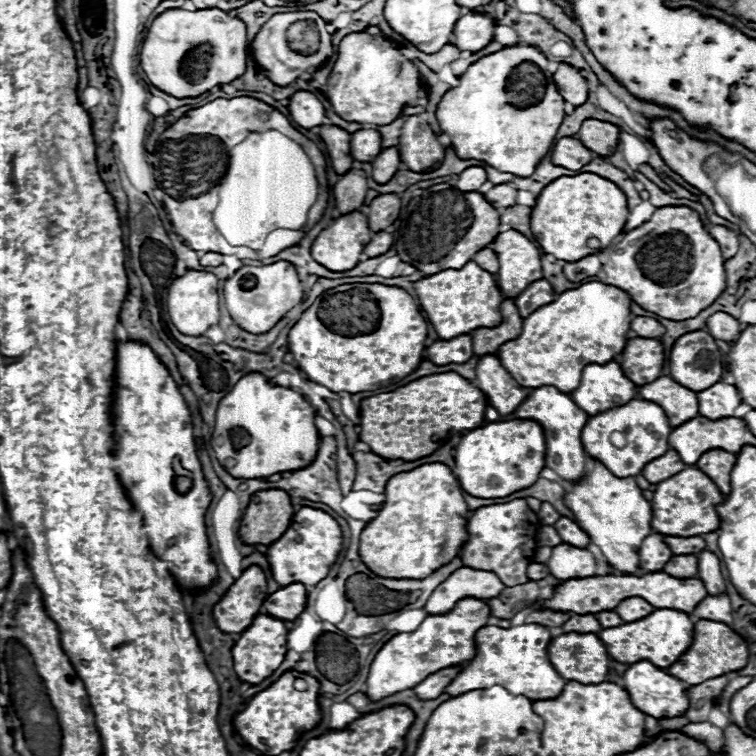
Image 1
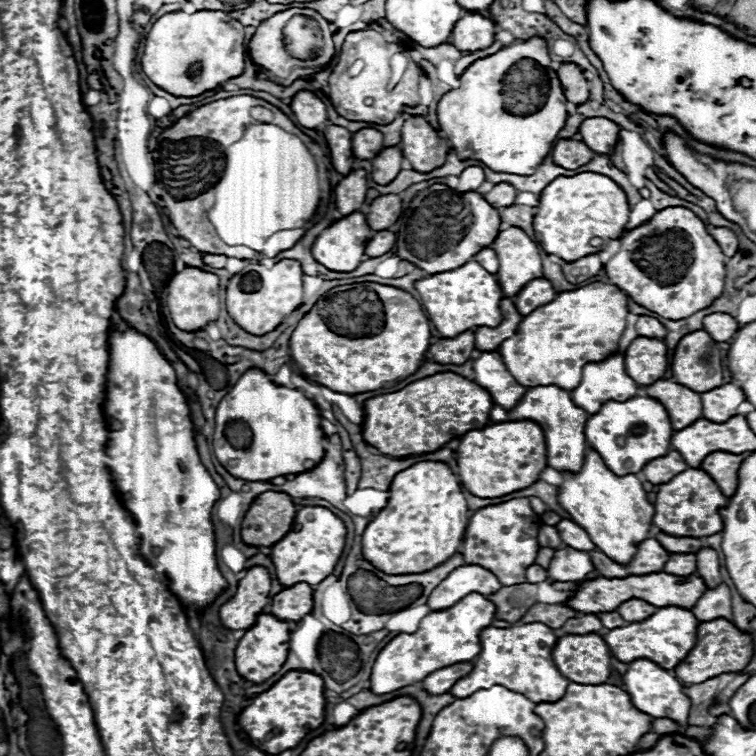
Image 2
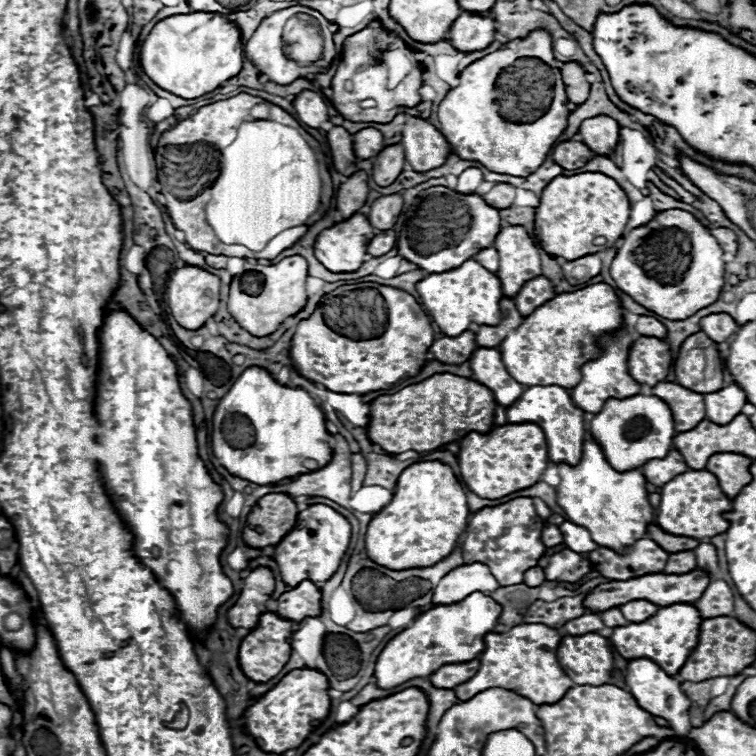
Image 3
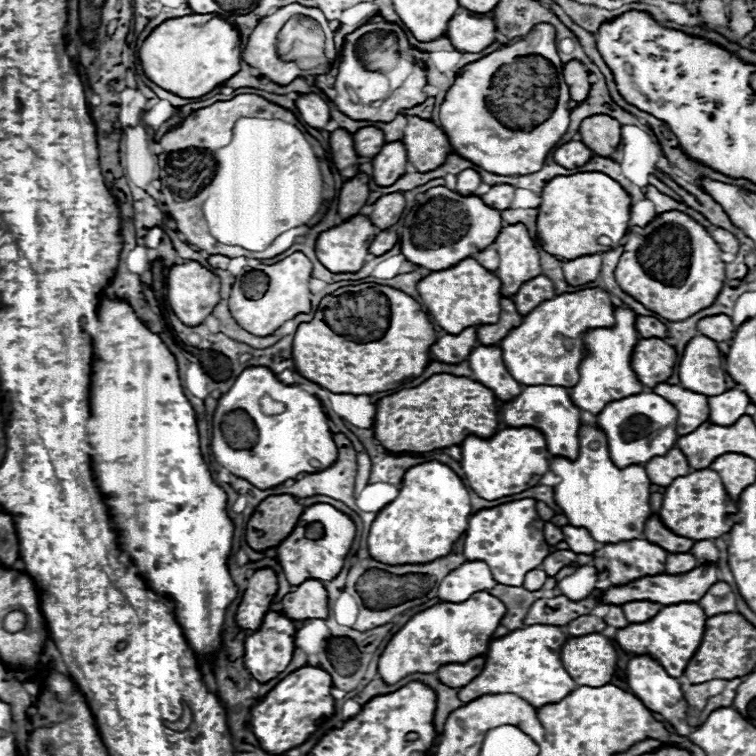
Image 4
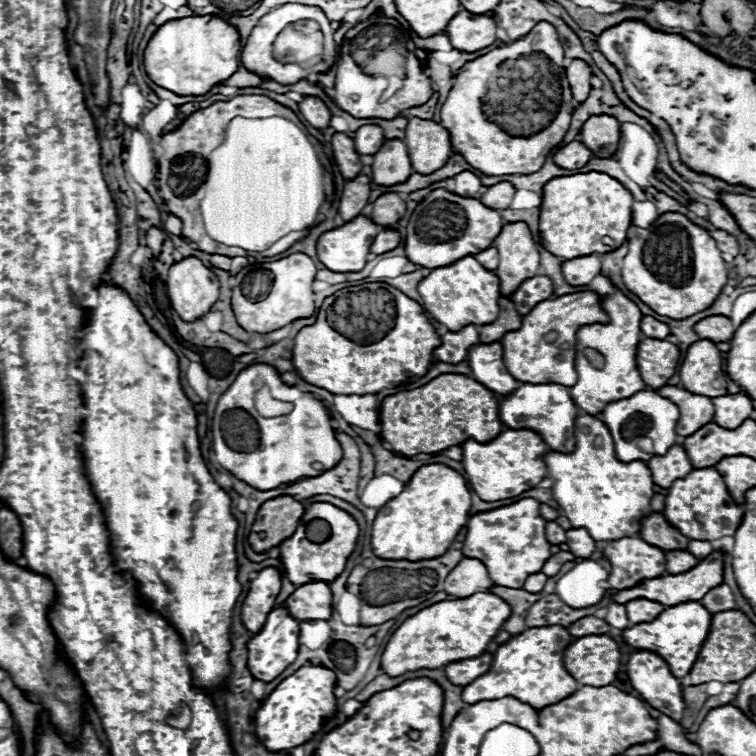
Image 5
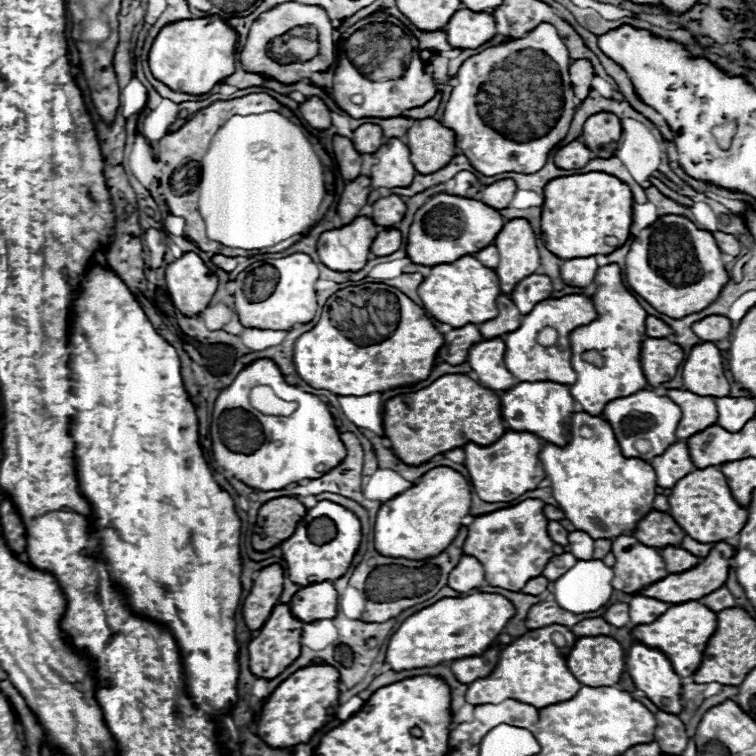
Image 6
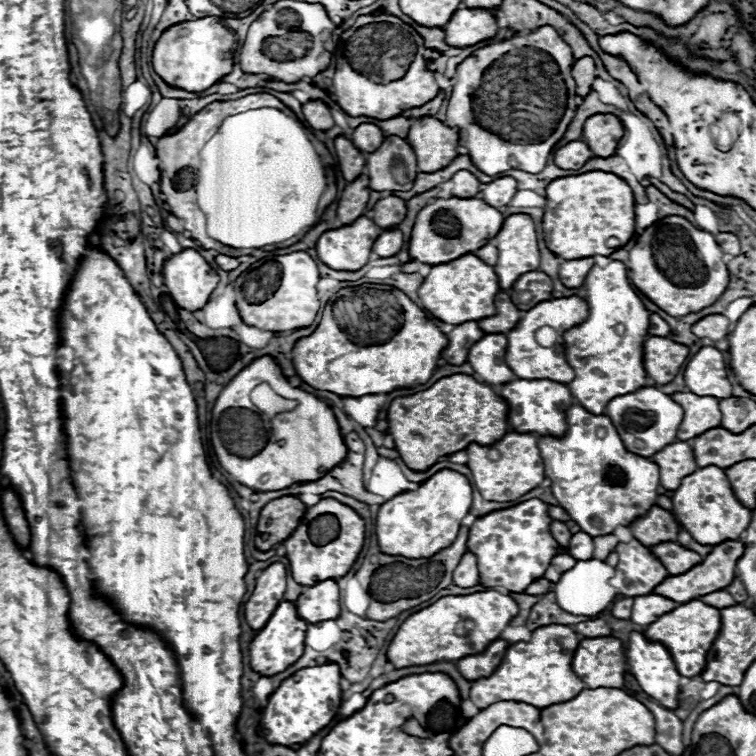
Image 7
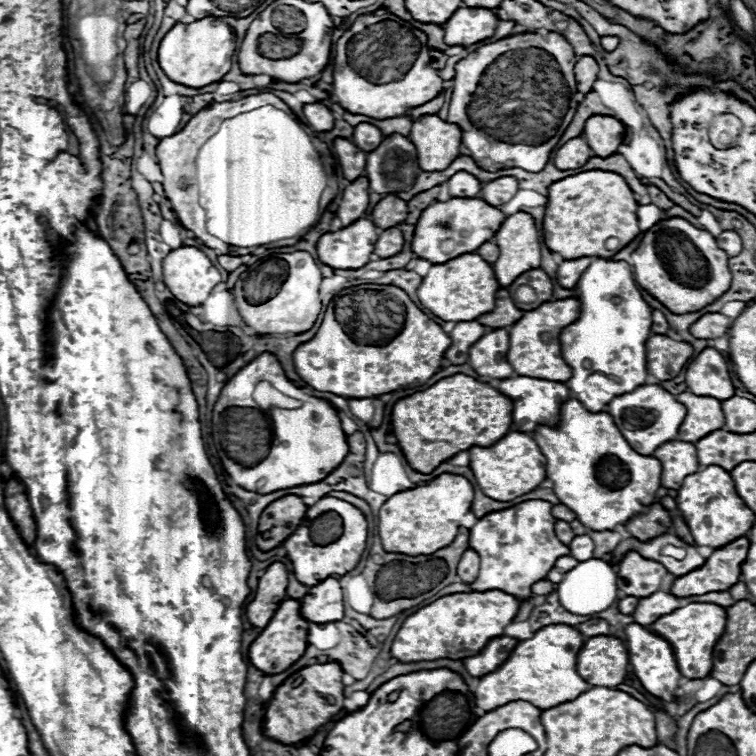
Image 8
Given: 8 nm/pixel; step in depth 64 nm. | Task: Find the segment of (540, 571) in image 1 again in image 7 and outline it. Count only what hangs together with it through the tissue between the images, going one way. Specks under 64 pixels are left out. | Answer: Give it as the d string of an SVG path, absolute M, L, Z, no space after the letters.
M540 578L536 582L532 582L528 588L526 588L526 594L546 594L552 590L552 582L546 580L546 578Z

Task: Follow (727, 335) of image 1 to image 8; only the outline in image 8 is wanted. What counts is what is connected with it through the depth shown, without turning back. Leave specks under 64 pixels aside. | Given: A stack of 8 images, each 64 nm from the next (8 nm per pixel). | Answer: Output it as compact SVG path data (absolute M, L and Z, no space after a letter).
M712 312L712 314L704 314L700 320L696 320L690 326L690 332L702 340L714 340L714 338L726 336L730 326L732 326L732 320L728 316L724 316L720 312Z

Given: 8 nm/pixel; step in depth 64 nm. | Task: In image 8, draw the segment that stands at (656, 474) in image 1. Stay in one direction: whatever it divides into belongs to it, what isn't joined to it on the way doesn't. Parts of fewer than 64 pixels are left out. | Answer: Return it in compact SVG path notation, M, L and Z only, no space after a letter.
M670 440L664 442L660 448L652 454L662 462L662 486L678 490L688 474L694 474L700 470L696 446L690 442Z

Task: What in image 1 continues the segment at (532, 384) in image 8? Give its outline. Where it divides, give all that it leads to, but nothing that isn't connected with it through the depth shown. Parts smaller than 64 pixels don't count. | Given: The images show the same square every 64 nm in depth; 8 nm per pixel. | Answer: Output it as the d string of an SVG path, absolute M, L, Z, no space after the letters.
M554 386L534 388L532 394L512 412L514 418L532 418L544 428L546 434L546 466L552 468L558 476L568 482L576 482L586 474L586 450L582 446L582 428L588 420L588 414L580 410L566 392L560 392Z

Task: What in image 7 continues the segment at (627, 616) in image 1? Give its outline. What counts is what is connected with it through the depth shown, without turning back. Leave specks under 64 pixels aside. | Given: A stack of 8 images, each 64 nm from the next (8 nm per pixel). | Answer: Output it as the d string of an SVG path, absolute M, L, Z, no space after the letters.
M648 594L648 596L636 596L634 598L634 606L632 606L632 616L630 620L638 626L648 626L652 624L656 618L660 618L660 614L666 614L668 610L674 610L678 606L678 602L664 598L660 594Z

